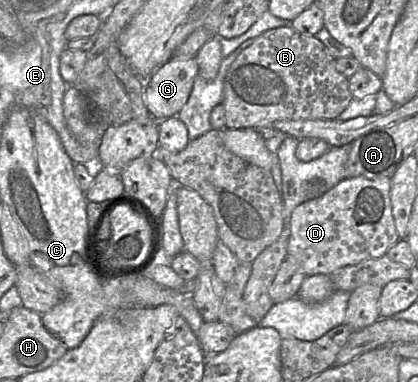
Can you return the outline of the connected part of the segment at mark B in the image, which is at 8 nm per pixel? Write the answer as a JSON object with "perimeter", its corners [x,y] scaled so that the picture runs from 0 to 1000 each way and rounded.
{"perimeter":[[[699,68],[634,81],[543,186],[531,262],[538,335],[651,332],[663,314],[804,314],[844,254],[835,204],[806,186],[801,157],[751,92],[722,89]]]}

